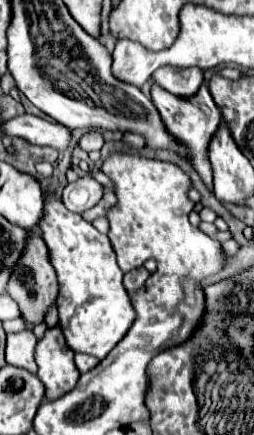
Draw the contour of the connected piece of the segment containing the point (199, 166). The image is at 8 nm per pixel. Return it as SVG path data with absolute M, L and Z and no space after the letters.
M202 84L200 90L194 95L194 98L180 98L174 96L170 92L166 92L160 86L152 86L152 102L158 108L162 122L166 126L166 130L170 132L170 136L174 136L174 140L178 144L182 144L188 152L188 160L194 166L194 170L200 174L200 178L204 180L204 184L208 189L213 191L213 172L208 160L208 144L212 140L212 136L218 132L220 126L220 110L214 104L214 100L209 92L208 85Z

